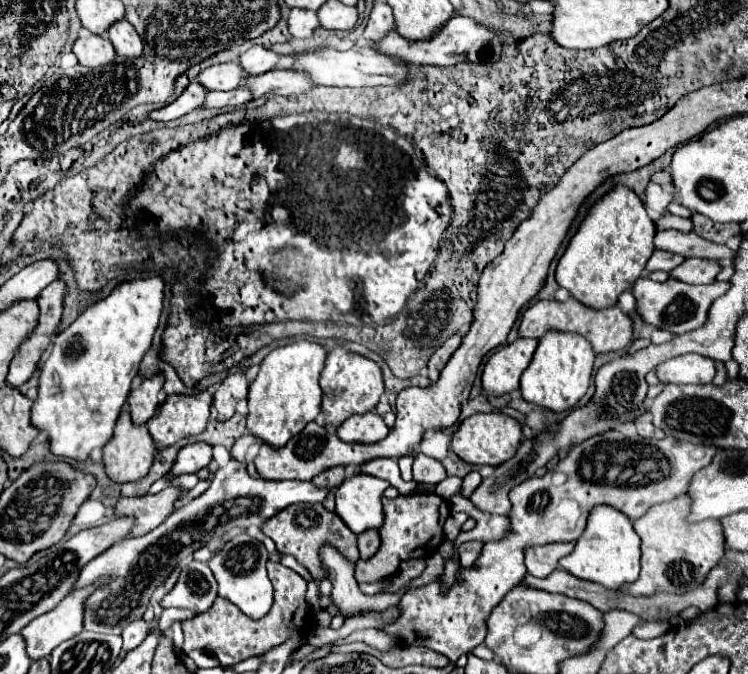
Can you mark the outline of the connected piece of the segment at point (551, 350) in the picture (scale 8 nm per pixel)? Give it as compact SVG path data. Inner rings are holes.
M547 330L539 338L539 346L529 368L521 376L521 394L527 402L533 402L543 408L551 408L555 412L571 410L579 402L579 398L587 392L591 372L593 372L595 350L589 340L575 332L563 330Z

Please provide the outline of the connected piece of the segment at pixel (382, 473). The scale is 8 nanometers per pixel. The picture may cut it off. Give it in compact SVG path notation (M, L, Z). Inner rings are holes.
M373 458L369 464L363 464L359 470L365 470L367 474L375 474L377 478L387 480L401 494L407 494L407 492L415 490L415 486L405 486L407 482L403 482L399 466L397 466L397 462L393 458Z

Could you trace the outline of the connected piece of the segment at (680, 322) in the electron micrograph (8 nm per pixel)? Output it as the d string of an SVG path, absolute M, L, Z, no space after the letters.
M639 278L633 284L633 294L637 300L637 310L647 324L669 330L671 334L685 334L685 332L701 328L707 322L709 306L713 304L715 298L725 294L729 290L729 286L731 286L731 282L687 284L687 282L679 282L675 278L669 278L665 282L653 282L651 278Z

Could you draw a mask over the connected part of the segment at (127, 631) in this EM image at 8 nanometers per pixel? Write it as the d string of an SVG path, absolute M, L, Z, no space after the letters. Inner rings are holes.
M145 620L131 622L129 626L123 628L123 634L121 634L121 638L123 638L123 650L129 652L129 650L137 648L147 638L147 634L149 634L149 624Z

